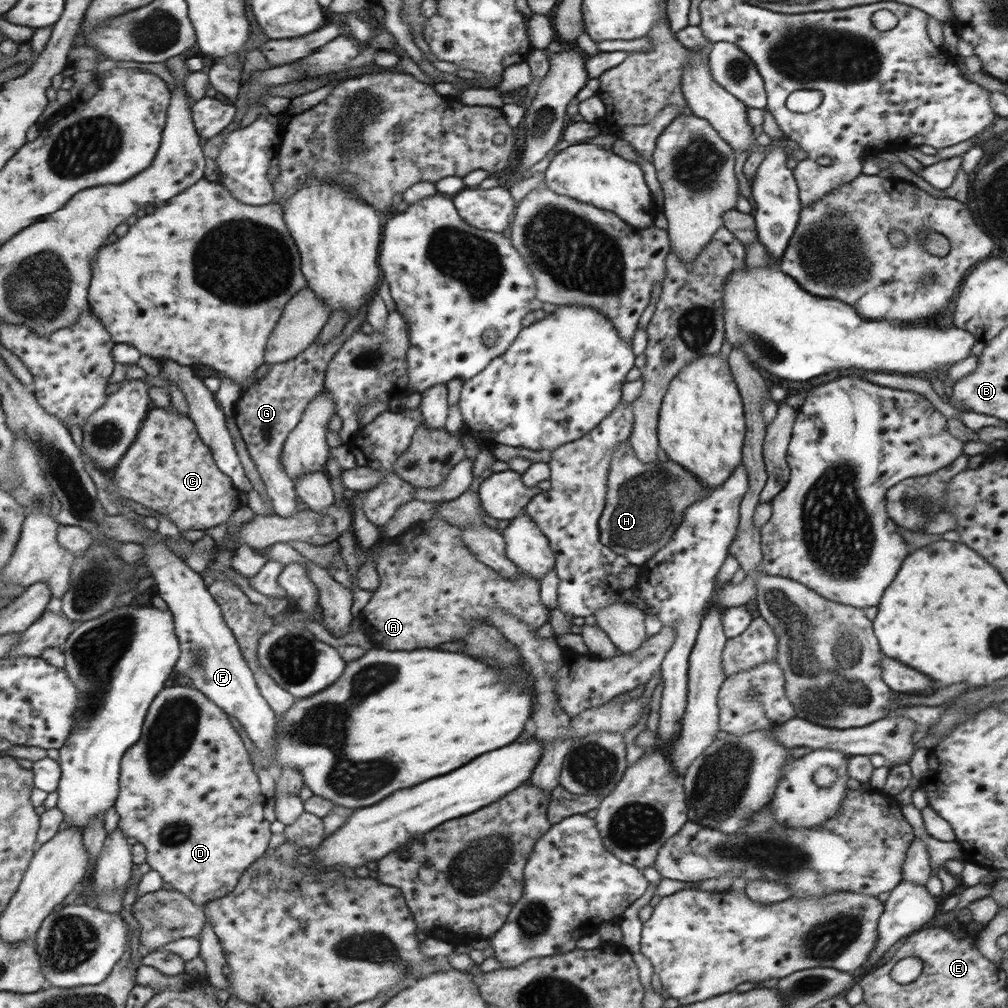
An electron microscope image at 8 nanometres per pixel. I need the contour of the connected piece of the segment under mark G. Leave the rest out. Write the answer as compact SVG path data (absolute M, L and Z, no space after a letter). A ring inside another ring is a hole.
M343 333L334 336L330 342L312 342L304 352L292 360L270 365L268 376L261 377L249 390L241 393L235 406L236 424L239 427L246 448L265 484L274 514L283 518L294 517L299 503L293 480L286 476L282 466L282 447L290 431L294 430L306 405L324 390L328 363L343 345Z

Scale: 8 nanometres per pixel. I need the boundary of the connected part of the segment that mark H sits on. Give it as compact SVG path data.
M628 441L622 442L612 454L608 492L598 527L602 544L628 557L631 564L642 565L672 540L685 510L698 498L708 497L713 489L702 485L690 470L673 461L652 465L640 462L630 446Z

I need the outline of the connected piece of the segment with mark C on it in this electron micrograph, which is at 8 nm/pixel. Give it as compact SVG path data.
M164 408L150 410L138 430L136 440L113 469L119 493L126 499L140 502L146 508L168 517L178 526L180 532L189 528L211 531L214 534L224 532L226 522L238 509L234 506L234 495L238 493L238 488L233 484L232 478L217 467L208 447L209 445L200 440L191 418L184 418L184 415Z

